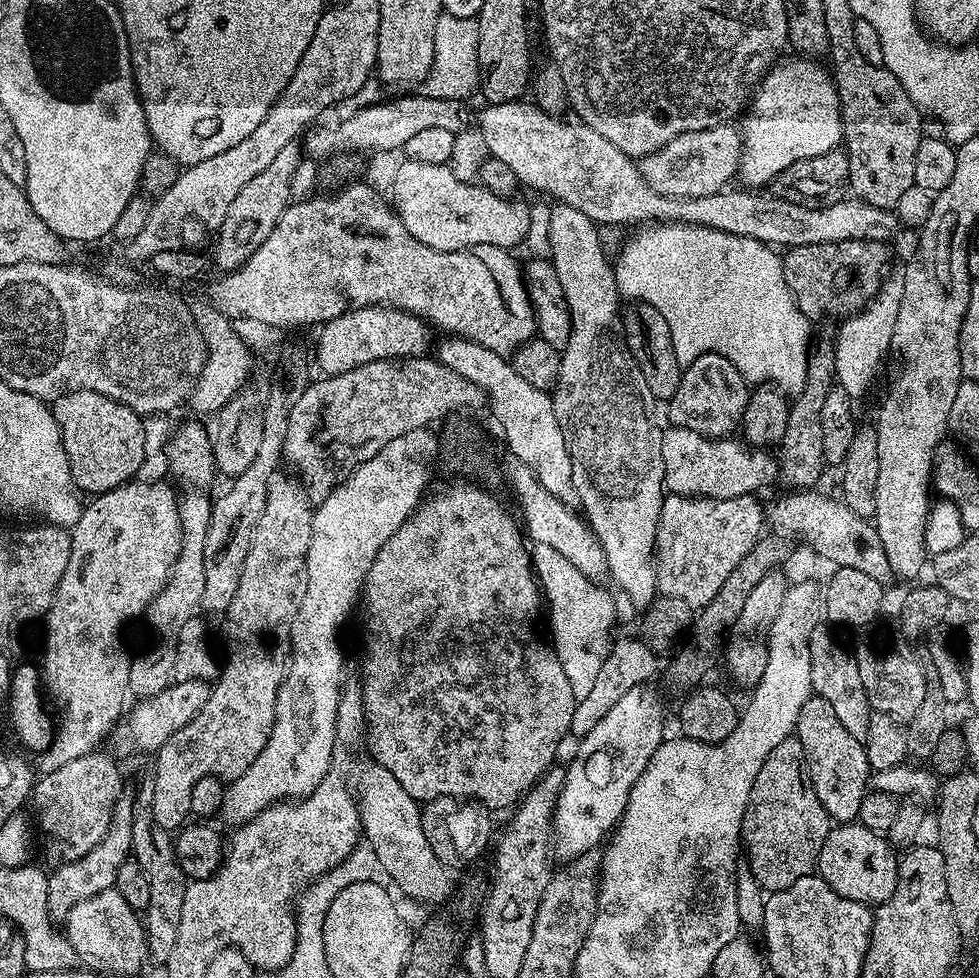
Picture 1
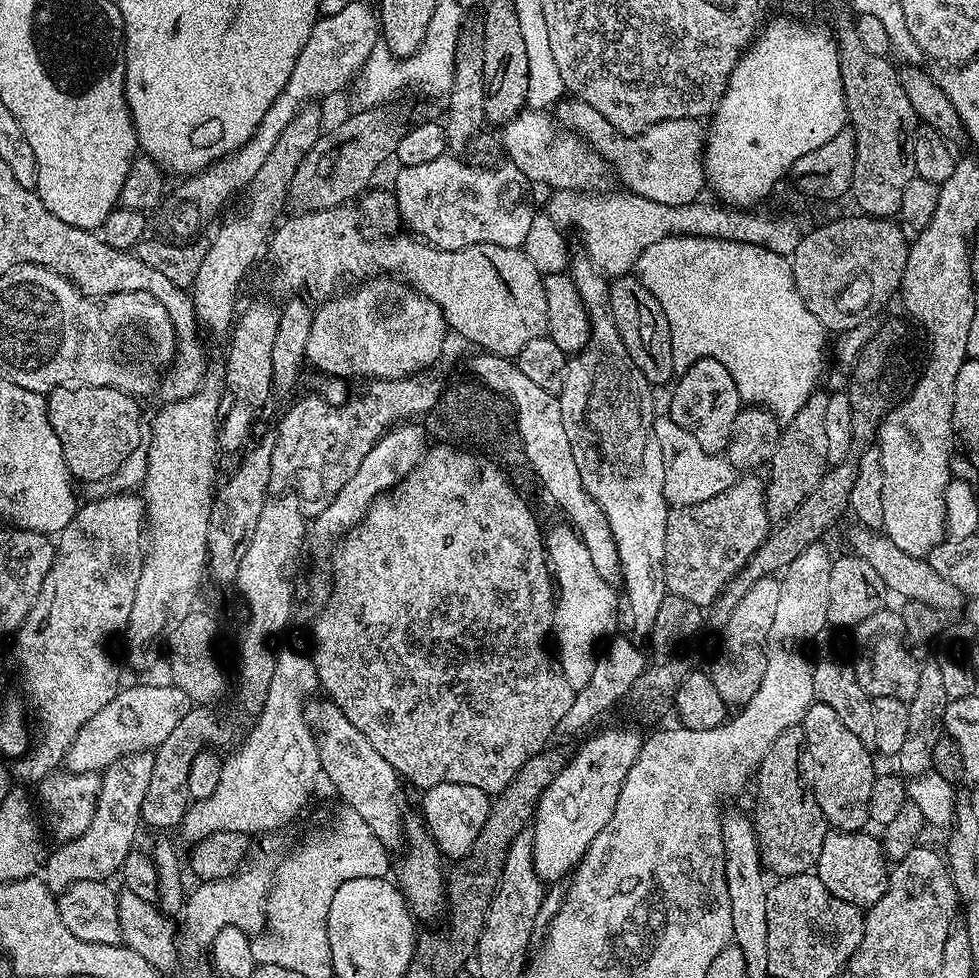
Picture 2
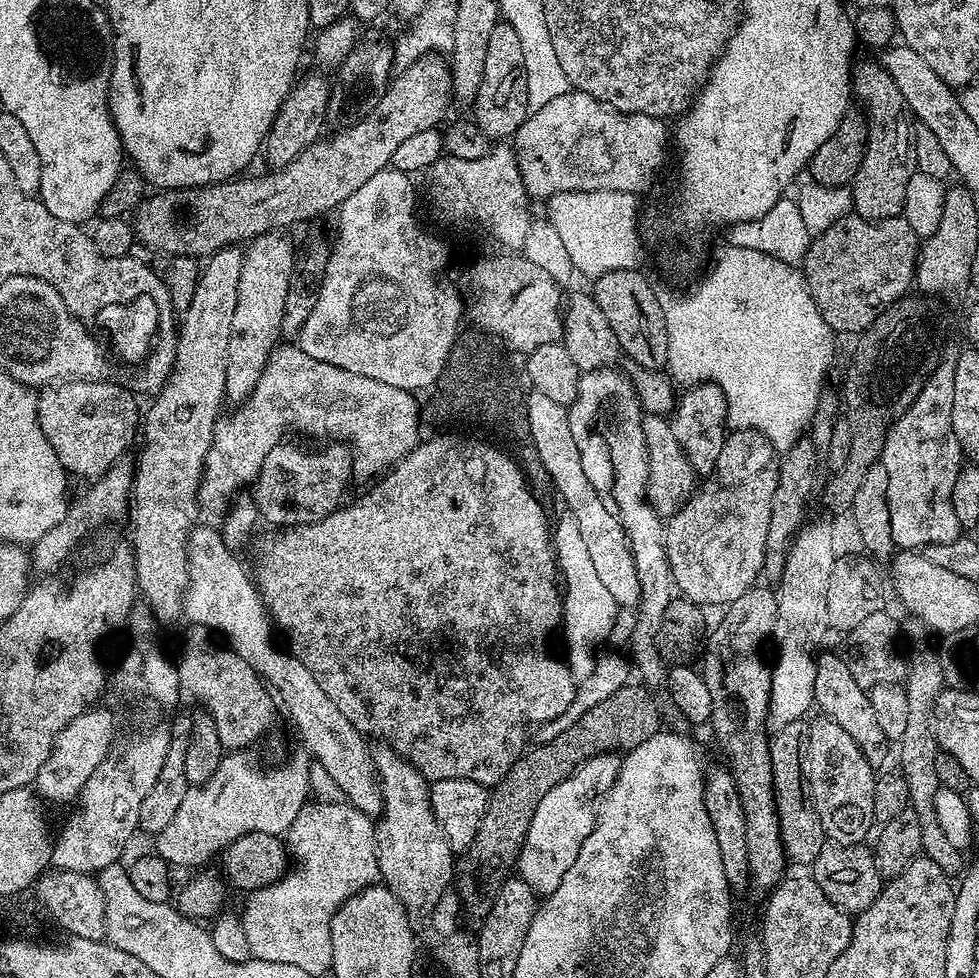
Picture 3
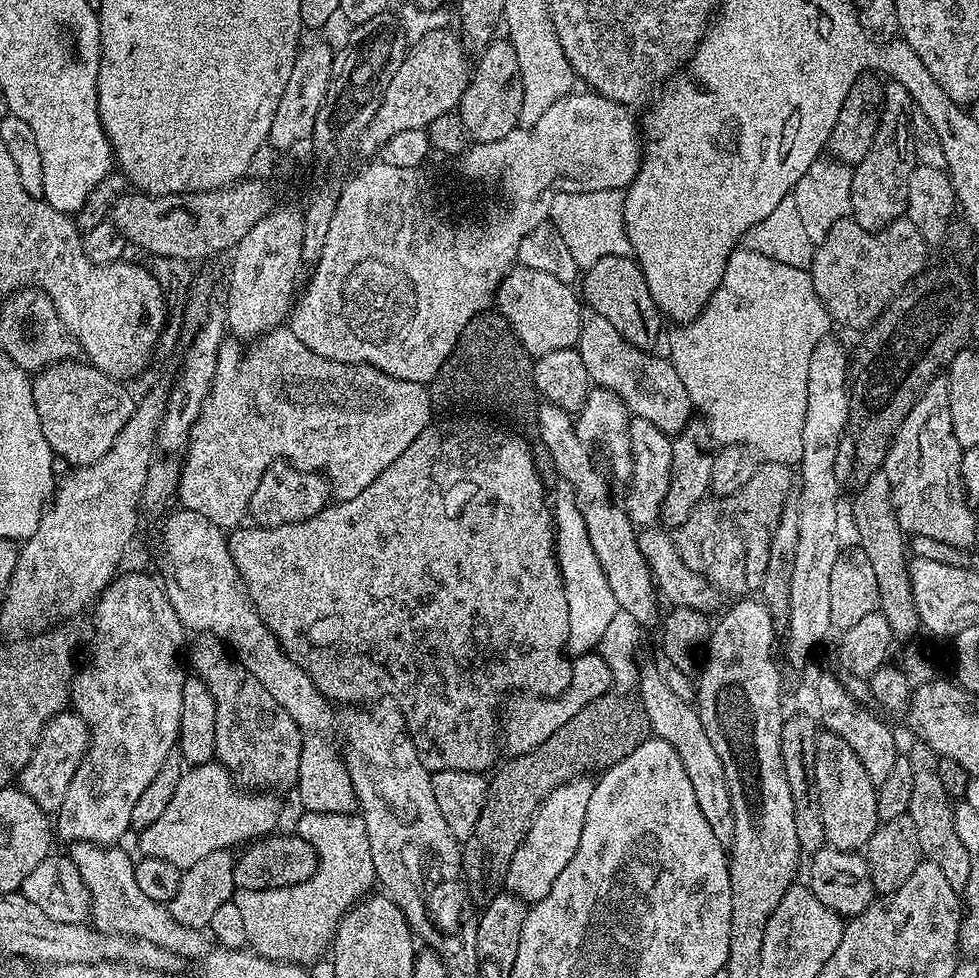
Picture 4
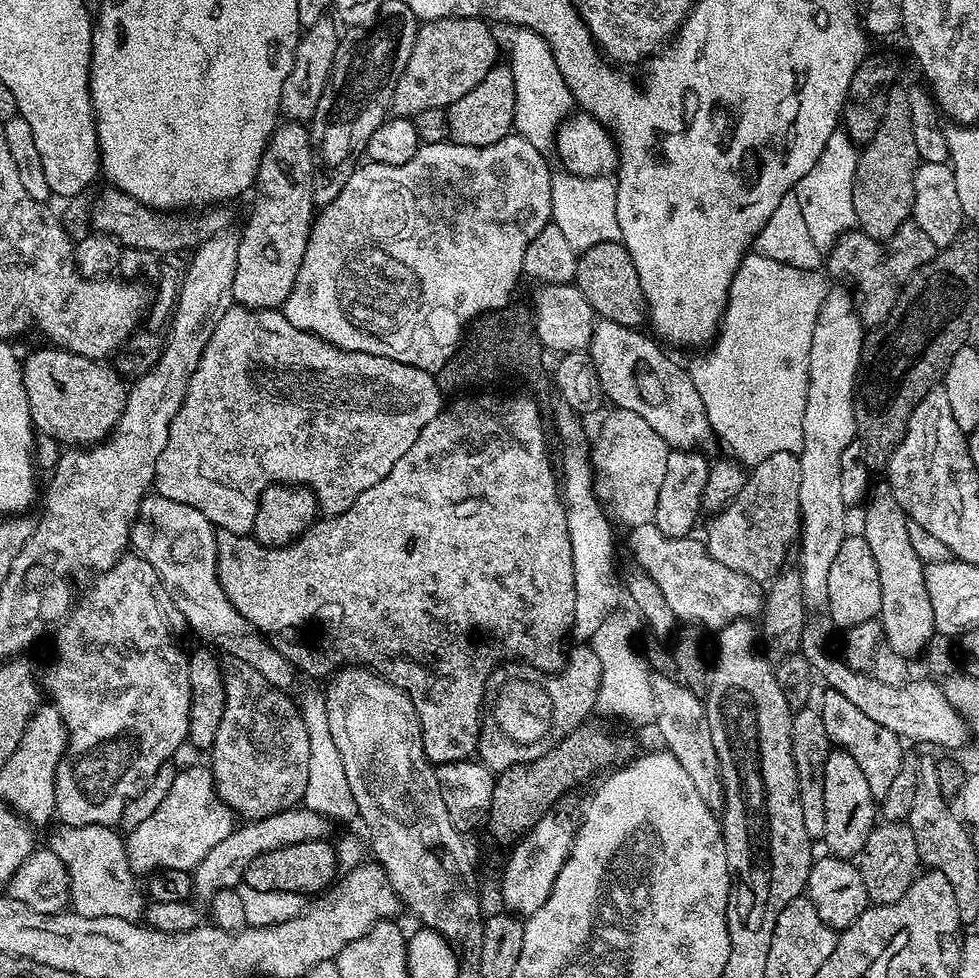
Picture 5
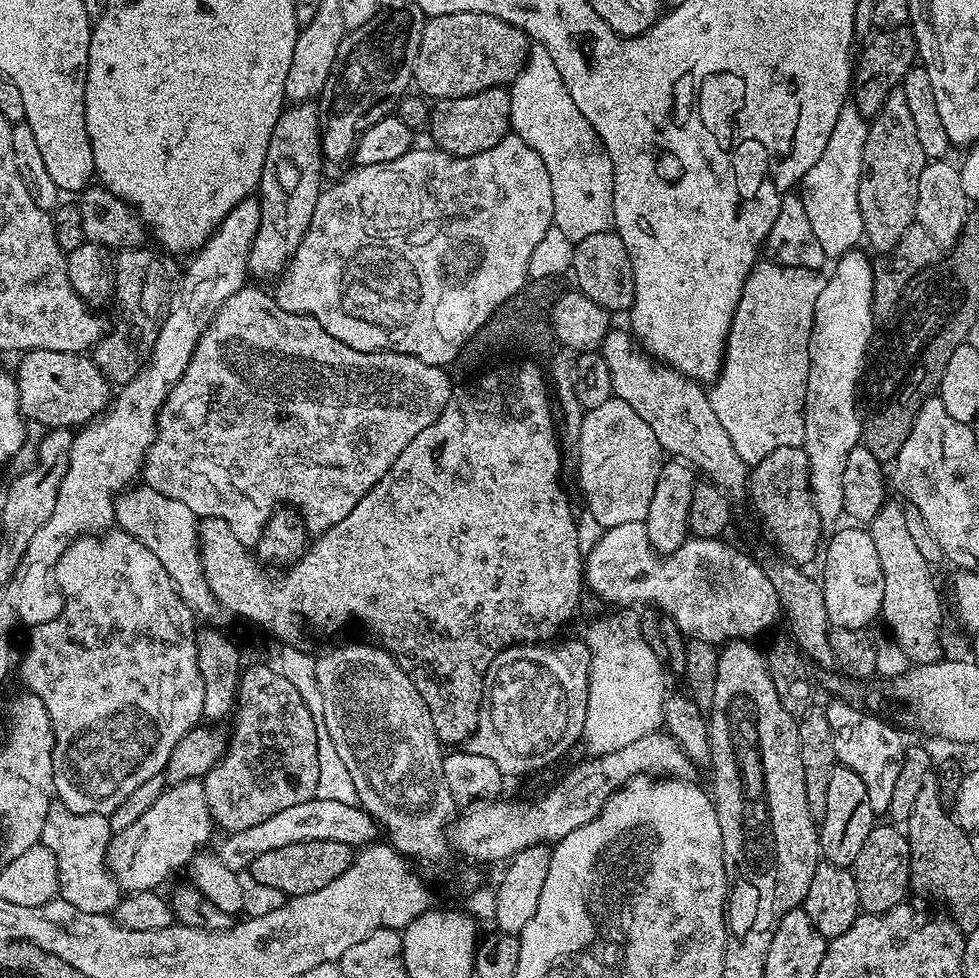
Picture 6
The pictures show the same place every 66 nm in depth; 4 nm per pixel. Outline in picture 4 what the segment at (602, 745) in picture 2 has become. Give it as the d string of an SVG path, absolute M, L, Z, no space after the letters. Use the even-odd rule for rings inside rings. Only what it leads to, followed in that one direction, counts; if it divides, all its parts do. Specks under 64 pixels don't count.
M580 776L558 786L558 790L542 802L522 846L514 850L514 858L506 874L506 888L511 895L519 896L525 902L535 902L550 894L550 886L554 886L558 874L566 870L566 862L570 862L570 858L574 858L574 850L578 850L578 838L582 838L592 785L593 781L588 776Z

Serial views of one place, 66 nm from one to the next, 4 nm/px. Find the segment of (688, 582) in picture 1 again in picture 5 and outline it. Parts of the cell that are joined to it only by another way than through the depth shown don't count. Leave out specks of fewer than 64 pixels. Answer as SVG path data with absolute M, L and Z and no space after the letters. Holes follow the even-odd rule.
M794 452L770 454L762 463L747 473L742 490L721 512L715 513L708 524L708 533L702 536L702 543L709 554L722 566L730 566L738 574L757 582L771 581L772 577L785 567L788 551L793 551L800 535L800 458Z

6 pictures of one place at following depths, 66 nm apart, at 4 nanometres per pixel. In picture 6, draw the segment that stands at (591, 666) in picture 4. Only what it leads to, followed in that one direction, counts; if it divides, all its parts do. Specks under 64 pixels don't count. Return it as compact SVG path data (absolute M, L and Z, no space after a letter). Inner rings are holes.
M583 639L555 644L511 644L488 667L484 702L466 750L490 758L505 777L540 772L581 743L592 655Z

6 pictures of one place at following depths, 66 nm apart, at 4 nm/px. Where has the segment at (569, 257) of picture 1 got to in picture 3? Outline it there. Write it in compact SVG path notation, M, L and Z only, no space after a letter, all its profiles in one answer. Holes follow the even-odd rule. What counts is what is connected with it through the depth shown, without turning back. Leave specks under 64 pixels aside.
M614 367L594 368L581 375L576 401L568 406L568 421L570 434L585 460L591 457L591 452L598 453L600 445L604 446L607 454L612 457L612 500L631 544L640 590L634 634L629 640L628 650L632 652L630 660L635 673L637 670L639 674L639 681L645 687L658 690L658 687L661 689L667 683L668 664L662 659L656 642L658 629L662 626L662 616L674 598L674 585L665 552L664 522L647 499L651 456L645 440L643 406L631 375L628 372L619 372Z

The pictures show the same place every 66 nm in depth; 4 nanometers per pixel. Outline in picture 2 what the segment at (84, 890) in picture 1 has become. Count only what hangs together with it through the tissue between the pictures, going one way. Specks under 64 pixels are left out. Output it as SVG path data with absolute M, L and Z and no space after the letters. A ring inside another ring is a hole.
M131 752L121 760L115 760L100 776L100 793L90 826L76 840L61 843L52 857L42 864L42 879L48 888L59 894L74 882L83 880L107 881L116 876L124 865L126 854L134 850L136 831L142 828L140 807L146 790L150 787L150 774L154 774L152 752Z

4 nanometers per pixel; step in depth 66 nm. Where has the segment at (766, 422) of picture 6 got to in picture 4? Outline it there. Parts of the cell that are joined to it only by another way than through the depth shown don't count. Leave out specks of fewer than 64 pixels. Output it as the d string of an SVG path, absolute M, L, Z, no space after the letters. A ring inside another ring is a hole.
M741 247L733 252L726 262L726 270L722 274L722 282L718 290L708 299L708 304L694 319L683 326L673 327L672 337L668 340L667 355L678 372L679 378L686 386L693 407L704 414L708 422L708 432L717 440L717 445L743 444L745 448L751 448L757 457L764 462L782 462L789 466L799 465L802 458L802 426L806 422L806 402L808 401L808 375L810 374L810 356L820 341L829 335L828 324L830 317L824 309L814 288L811 271L785 266L783 262L774 262L774 258L766 258L762 254L754 254L749 248Z

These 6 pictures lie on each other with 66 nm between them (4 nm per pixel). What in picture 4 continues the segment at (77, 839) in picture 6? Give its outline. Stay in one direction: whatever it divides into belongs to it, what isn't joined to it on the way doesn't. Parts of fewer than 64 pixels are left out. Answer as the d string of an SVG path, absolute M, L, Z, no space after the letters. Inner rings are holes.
M76 842L71 845L70 855L74 866L78 866L78 874L82 874L82 882L86 882L86 890L92 899L91 919L101 929L111 930L121 936L130 936L134 940L142 940L146 944L155 944L165 952L180 956L200 956L208 944L195 928L182 926L182 922L174 922L163 904L156 904L146 898L145 892L138 887L134 878L134 860L120 849L120 846L102 844L86 844Z

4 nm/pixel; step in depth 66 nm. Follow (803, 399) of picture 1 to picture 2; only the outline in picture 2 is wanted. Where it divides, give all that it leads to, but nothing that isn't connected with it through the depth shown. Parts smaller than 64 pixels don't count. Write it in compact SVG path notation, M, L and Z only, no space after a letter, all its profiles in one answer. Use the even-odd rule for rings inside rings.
M827 391L812 392L806 406L802 406L802 410L798 410L798 414L794 414L794 418L783 425L778 450L774 450L774 458L770 461L770 467L767 469L768 476L766 475L764 497L769 521L779 522L787 519L790 514L794 514L794 510L798 510L801 502L810 498L814 490L818 490L826 474L826 469L829 467L826 458L826 402L828 397Z

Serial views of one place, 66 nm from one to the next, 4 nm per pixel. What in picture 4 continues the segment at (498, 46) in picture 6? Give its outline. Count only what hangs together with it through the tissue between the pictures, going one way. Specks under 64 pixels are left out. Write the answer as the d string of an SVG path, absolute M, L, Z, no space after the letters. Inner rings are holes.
M447 27L436 29L413 43L405 52L402 66L398 66L398 74L394 74L394 78L390 78L390 86L386 86L386 94L382 98L382 106L378 106L378 114L374 114L370 126L359 138L359 147L362 146L366 151L375 153L386 142L390 142L394 134L402 134L402 130L427 129L434 118L459 109L460 99L472 78L473 69L470 67L470 60L468 64L470 52L463 39L455 31L452 31L453 33L450 31Z

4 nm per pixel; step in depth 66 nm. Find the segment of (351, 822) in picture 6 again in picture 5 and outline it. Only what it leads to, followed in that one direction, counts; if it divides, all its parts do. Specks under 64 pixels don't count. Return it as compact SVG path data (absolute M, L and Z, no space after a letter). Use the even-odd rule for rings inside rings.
M303 806L290 807L288 809L281 809L280 812L270 814L269 817L264 817L261 820L248 820L241 823L242 826L233 827L230 834L226 834L226 838L222 838L222 842L218 842L218 846L210 849L210 854L206 854L204 861L191 873L190 888L193 893L204 899L204 902L211 901L213 896L218 894L218 890L226 890L227 888L239 888L243 879L246 866L250 866L250 862L258 856L258 854L266 854L270 850L278 850L286 846L292 846L303 840L322 840L329 834L328 825L330 820L322 813L315 812Z

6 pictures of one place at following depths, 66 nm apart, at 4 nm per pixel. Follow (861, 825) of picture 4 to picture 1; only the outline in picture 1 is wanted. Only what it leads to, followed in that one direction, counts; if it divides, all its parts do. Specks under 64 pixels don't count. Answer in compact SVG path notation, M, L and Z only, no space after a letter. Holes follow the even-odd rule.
M815 694L809 696L806 706L802 706L794 735L802 742L806 779L814 794L818 794L818 802L822 802L826 814L836 822L855 821L860 815L862 798L870 788L870 769L863 740L854 738L854 734L838 722L834 706Z

